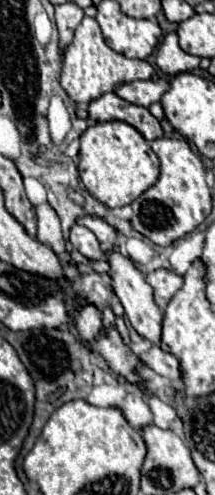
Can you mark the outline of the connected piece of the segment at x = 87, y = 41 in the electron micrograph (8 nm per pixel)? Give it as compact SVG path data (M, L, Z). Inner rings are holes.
M83 17L81 25L75 29L75 37L71 45L65 49L61 85L65 87L67 95L75 103L91 103L103 93L115 91L123 83L131 83L135 79L151 79L153 75L155 75L155 69L147 61L127 59L125 55L107 47L107 43L103 41L99 23L93 17Z

